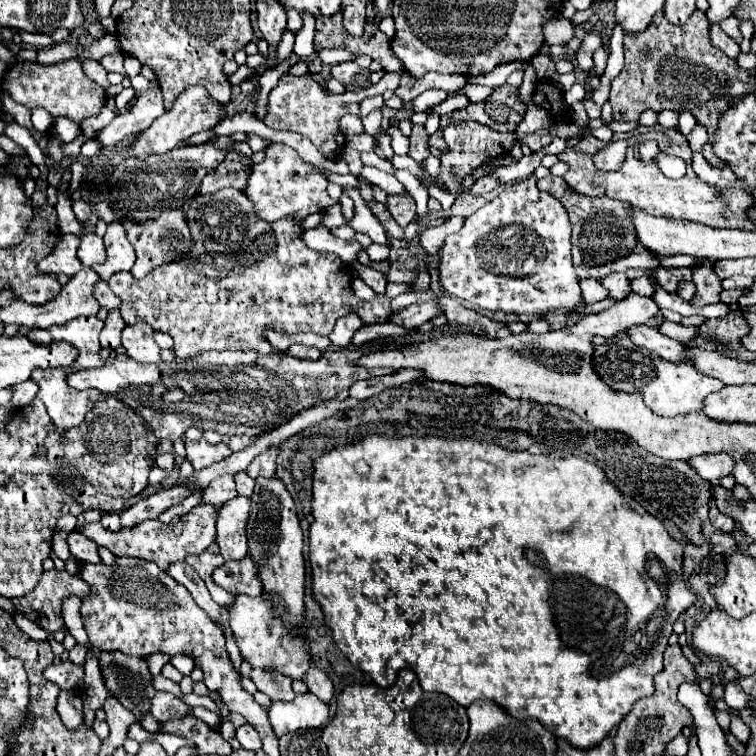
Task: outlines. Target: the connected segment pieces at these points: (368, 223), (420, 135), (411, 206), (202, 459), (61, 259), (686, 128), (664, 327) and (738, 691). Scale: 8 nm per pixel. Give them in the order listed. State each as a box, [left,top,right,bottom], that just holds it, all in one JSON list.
[[344,187,388,243],[408,125,428,165],[386,191,416,227],[186,441,232,469],[38,235,84,277],[678,111,696,135],[658,321,698,343],[724,683,752,711]]

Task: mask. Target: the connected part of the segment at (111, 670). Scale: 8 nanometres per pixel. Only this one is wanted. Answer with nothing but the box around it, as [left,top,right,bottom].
[98,651,156,723]

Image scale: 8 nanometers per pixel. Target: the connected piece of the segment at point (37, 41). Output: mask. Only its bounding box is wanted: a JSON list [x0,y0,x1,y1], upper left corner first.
[18,31,54,49]

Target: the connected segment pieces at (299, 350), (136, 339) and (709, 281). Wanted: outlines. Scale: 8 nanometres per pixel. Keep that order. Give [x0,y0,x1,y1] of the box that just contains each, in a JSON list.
[[288,343,320,359],[122,325,160,363],[692,259,720,305]]

